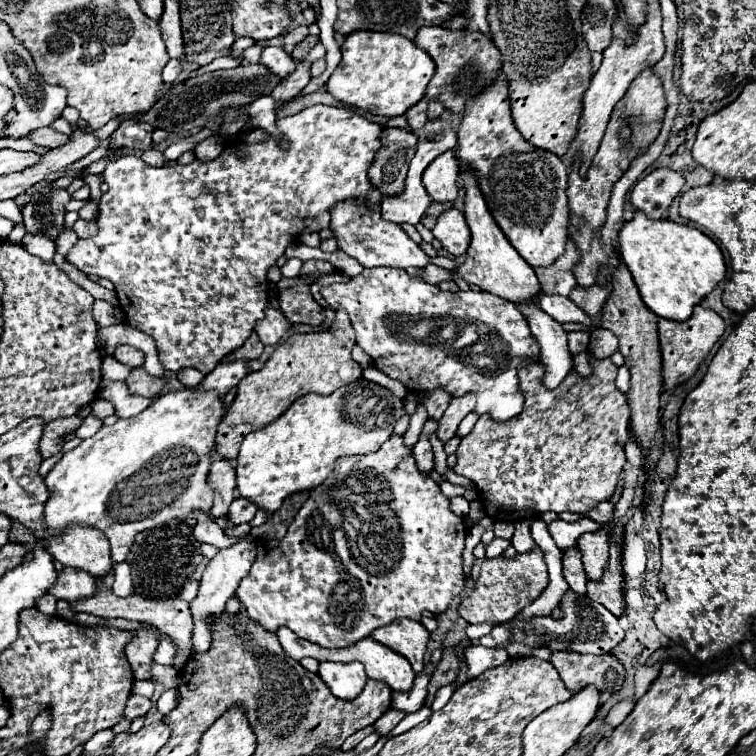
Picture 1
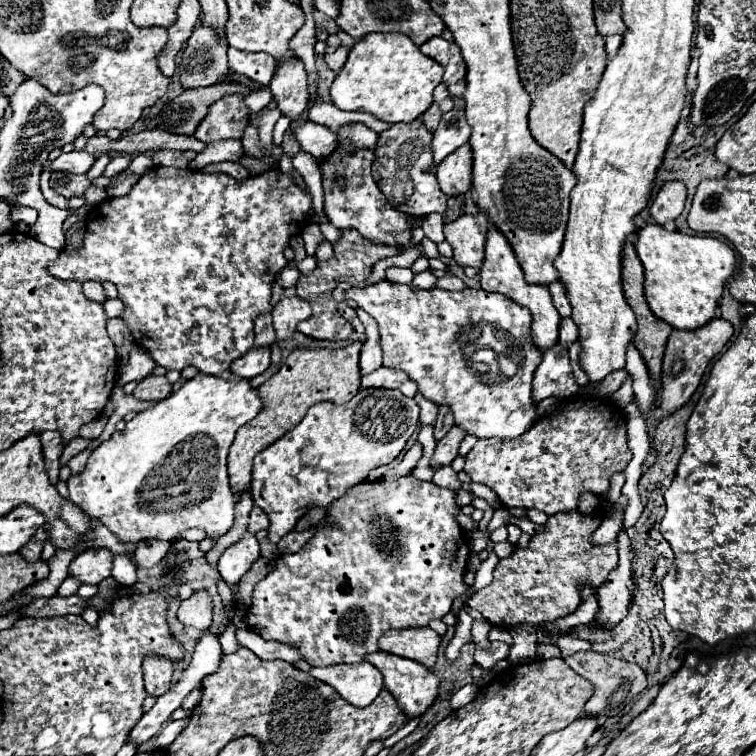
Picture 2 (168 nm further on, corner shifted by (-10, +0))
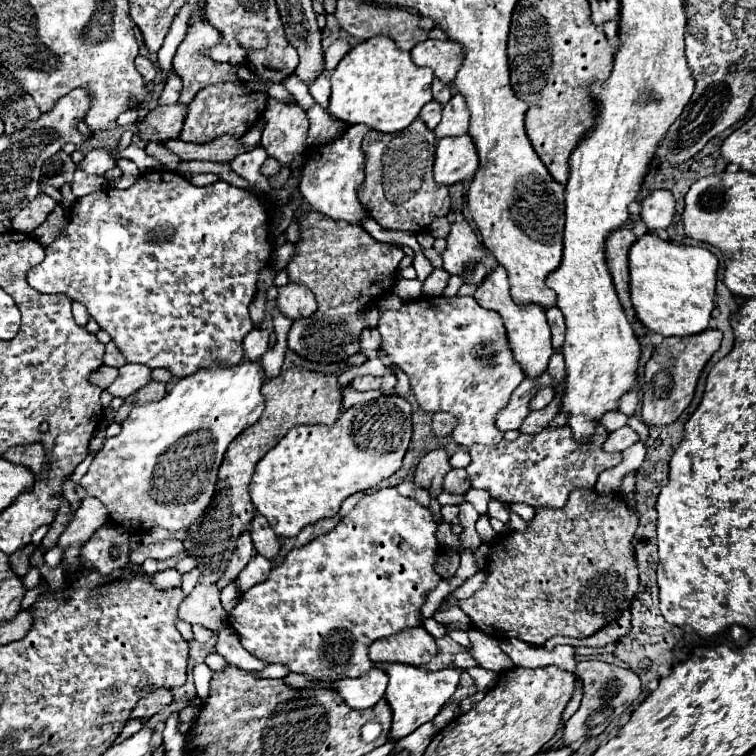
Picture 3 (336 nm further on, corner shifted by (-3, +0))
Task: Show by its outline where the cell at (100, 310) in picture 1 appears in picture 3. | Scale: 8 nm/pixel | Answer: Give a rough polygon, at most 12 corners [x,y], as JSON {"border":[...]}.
{"border":[[110,341],[106,345],[104,365],[122,367],[126,363],[120,349]]}

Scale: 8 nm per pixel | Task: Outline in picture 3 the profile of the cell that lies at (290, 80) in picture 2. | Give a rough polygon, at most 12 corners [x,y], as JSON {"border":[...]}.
{"border":[[268,97],[262,145],[280,165],[304,151],[306,111]]}

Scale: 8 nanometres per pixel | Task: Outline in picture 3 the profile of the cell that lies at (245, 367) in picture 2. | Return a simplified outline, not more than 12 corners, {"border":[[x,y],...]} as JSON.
{"border":[[268,331],[244,337],[244,359],[258,361],[268,351]]}

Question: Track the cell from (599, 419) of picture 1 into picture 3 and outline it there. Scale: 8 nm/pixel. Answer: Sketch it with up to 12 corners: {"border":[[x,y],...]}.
{"border":[[544,427],[472,445],[472,487],[502,503],[564,507],[622,461]]}

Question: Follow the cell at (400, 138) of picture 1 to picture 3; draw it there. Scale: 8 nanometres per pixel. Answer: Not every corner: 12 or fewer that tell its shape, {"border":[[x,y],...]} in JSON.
{"border":[[418,117],[362,141],[360,201],[384,229],[426,231],[450,211]]}

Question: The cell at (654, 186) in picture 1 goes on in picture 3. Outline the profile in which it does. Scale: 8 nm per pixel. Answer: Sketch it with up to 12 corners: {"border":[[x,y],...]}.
{"border":[[652,191],[640,205],[650,231],[666,229],[676,213],[674,195]]}

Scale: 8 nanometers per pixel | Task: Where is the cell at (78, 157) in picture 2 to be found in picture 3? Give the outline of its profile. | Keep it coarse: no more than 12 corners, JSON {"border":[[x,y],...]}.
{"border":[[94,149],[78,163],[84,173],[104,175],[116,167],[108,151]]}

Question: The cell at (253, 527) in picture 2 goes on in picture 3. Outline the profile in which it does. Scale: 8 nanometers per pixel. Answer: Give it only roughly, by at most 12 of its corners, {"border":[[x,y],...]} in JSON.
{"border":[[254,515],[250,533],[256,553],[274,559],[280,541],[262,515]]}

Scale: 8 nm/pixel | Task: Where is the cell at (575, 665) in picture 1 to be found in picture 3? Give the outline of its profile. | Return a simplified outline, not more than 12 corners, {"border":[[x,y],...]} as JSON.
{"border":[[580,661],[580,709],[564,727],[564,745],[600,735],[640,695],[634,671]]}

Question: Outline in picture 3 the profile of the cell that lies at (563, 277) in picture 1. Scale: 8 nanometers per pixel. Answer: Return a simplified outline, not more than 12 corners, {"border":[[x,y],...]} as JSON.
{"border":[[554,305],[546,309],[554,349],[564,343],[564,317]]}

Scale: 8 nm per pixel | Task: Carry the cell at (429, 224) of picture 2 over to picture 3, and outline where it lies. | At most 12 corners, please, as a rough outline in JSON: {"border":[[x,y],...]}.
{"border":[[436,217],[428,233],[446,237],[450,223],[446,217]]}

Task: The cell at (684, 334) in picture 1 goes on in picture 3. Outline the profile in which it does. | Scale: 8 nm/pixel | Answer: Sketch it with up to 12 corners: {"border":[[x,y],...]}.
{"border":[[722,333],[666,337],[644,371],[642,421],[668,425],[690,405]]}

